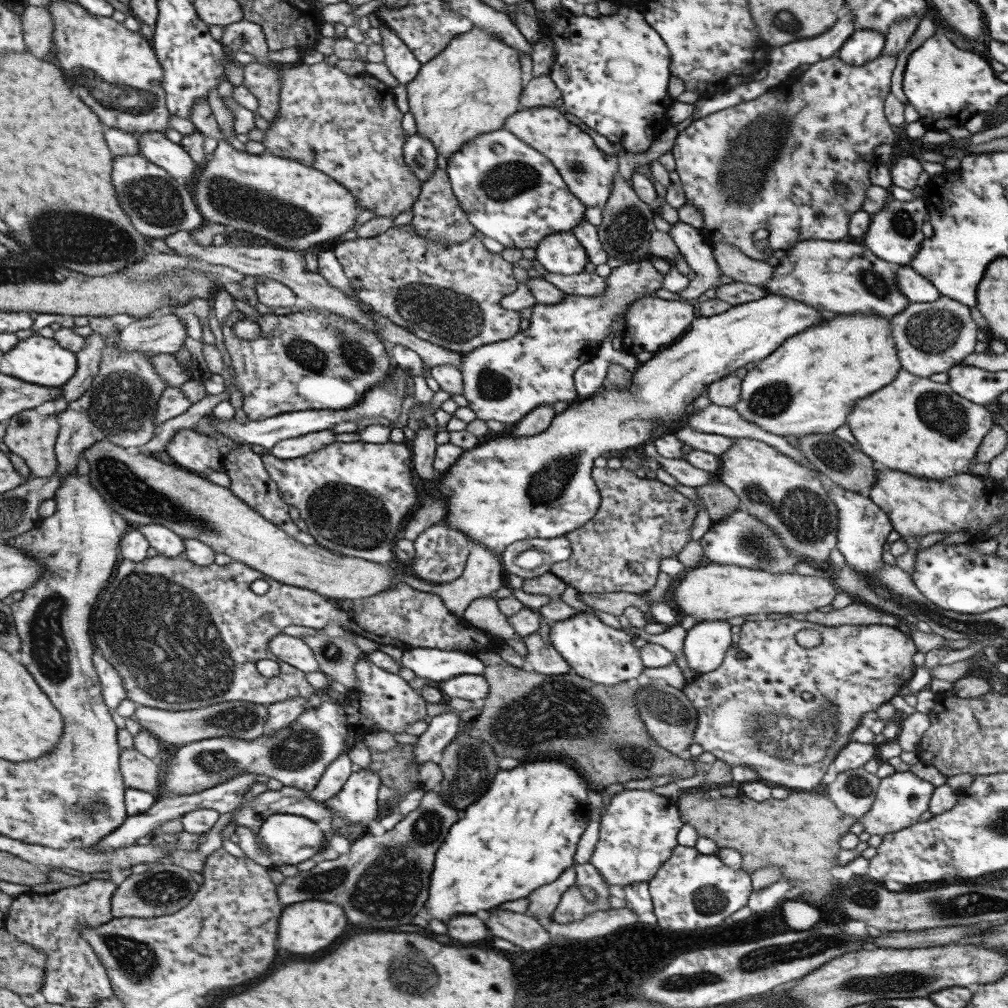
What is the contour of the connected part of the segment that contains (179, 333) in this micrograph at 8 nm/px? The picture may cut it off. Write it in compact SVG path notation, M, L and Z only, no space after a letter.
M173 313L158 318L141 317L117 333L118 350L138 350L145 356L161 353L170 356L183 346L186 337L184 324Z

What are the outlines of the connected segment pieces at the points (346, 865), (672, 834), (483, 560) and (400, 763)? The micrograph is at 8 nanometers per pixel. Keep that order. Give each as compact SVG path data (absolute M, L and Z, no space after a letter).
M436 789L424 791L415 810L401 817L393 828L380 836L365 832L354 839L347 853L333 860L316 861L310 870L297 871L294 876L285 877L276 886L278 904L283 907L304 900L322 900L338 904L349 922L361 924L363 928L395 928L409 924L417 910L423 906L429 890L430 874L434 865L434 856L447 834L448 828L458 819L458 809L453 808Z
M625 790L614 794L605 813L600 816L598 839L591 853L592 864L608 887L647 883L670 857L682 820L675 801L651 790Z
M471 541L463 572L446 586L427 583L413 574L407 576L405 584L413 588L413 590L429 592L439 596L439 599L441 599L441 602L451 614L461 617L469 602L475 600L475 598L491 596L491 593L494 593L502 586L502 572L503 566L500 557L497 554L493 554L492 550L487 550L484 546L477 544L476 541Z
M399 743L387 752L370 751L371 760L367 769L379 775L380 783L384 784L385 788L392 788L397 792L397 797L392 798L387 802L379 803L380 815L395 812L395 806L399 799L402 799L405 794L412 790L410 789L410 785L418 780L418 767L412 758L412 748L412 744Z

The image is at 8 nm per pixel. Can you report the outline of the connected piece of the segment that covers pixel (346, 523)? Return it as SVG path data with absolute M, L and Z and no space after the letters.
M355 441L351 443L332 442L323 449L311 452L309 455L291 460L277 460L266 451L260 452L263 467L277 486L281 500L294 506L299 517L315 544L321 545L334 553L355 557L377 564L387 564L394 557L393 542L395 532L401 526L401 520L413 514L421 502L417 501L417 486L411 474L412 455L410 448L401 443L391 441L383 444Z

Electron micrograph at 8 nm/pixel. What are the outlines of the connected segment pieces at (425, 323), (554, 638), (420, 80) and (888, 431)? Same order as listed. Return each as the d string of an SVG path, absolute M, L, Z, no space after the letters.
M408 223L393 225L373 238L341 240L331 250L359 302L421 340L464 354L484 344L507 340L520 331L519 311L506 310L499 305L503 296L515 292L517 288L511 263L503 260L500 254L488 252L474 235L465 242L428 240L419 236Z
M577 611L565 620L552 621L548 627L550 645L567 661L571 672L591 682L611 686L643 677L639 651L631 643L632 632L605 625L594 613Z
M473 25L469 32L455 36L439 55L421 64L415 78L405 86L399 85L384 62L366 62L363 72L383 82L389 89L399 87L404 89L404 100L408 104L408 112L413 116L416 133L423 135L433 144L436 154L443 155L447 160L465 141L484 132L503 128L505 120L521 109L522 88L519 67L518 55L513 48L505 46L499 38L489 36L487 32Z
M899 370L891 384L873 392L873 396L865 400L857 400L847 416L847 426L855 437L859 451L867 454L874 465L907 472L925 480L943 480L957 474L969 474L969 467L975 464L973 458L977 456L977 448L993 425L993 414L993 409L969 402L953 392L947 383L933 382Z

